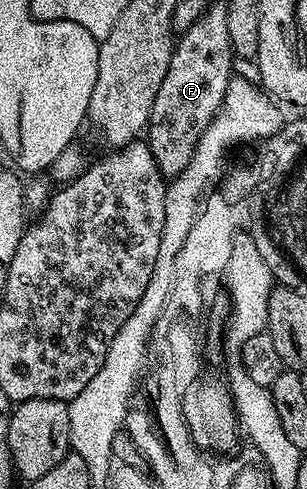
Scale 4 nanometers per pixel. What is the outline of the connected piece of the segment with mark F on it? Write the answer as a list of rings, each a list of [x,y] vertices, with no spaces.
[[[199,20],[175,39],[168,71],[154,96],[146,127],[148,147],[165,179],[175,178],[186,168],[204,129],[223,105],[228,82],[234,77],[233,59],[222,20]]]

